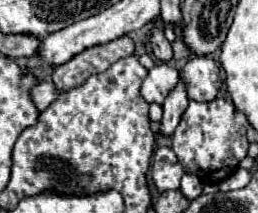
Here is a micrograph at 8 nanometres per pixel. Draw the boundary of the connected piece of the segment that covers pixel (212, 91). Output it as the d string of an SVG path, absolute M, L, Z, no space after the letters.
M194 56L180 74L186 78L190 98L198 102L214 100L222 86L220 68L208 56Z

